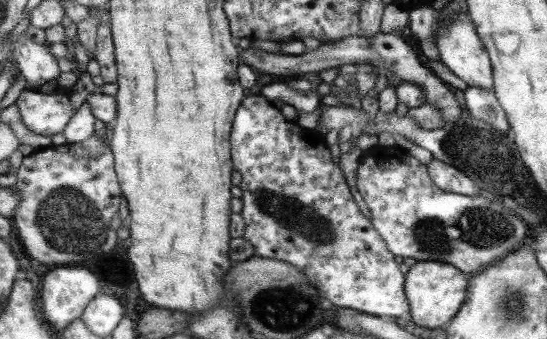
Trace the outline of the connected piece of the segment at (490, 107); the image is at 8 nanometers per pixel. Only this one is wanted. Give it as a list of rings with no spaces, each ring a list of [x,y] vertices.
[[[469,87],[465,92],[465,101],[471,118],[484,121],[501,134],[510,134],[511,126],[508,116],[500,104],[499,98],[492,90]]]

